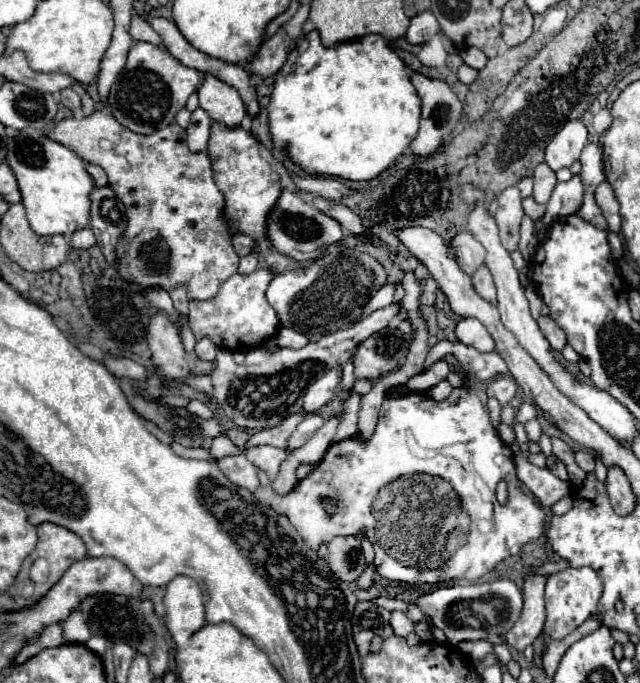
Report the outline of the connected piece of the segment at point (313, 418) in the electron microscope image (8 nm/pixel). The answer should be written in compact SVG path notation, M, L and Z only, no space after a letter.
M310 413L306 417L306 421L302 421L294 429L294 433L290 435L290 439L288 439L288 451L296 449L296 447L302 447L308 441L308 437L312 437L322 427L322 423L324 423L324 419L318 413Z

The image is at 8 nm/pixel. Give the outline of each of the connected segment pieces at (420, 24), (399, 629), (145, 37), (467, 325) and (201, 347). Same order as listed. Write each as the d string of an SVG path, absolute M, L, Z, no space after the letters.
M426 11L426 13L416 15L410 21L410 27L406 31L406 39L412 45L420 45L420 43L430 41L438 31L440 31L440 27L438 27L438 21L436 21L434 13L432 11Z
M394 611L394 613L392 613L392 619L390 619L390 625L394 627L394 633L396 633L398 637L408 637L408 635L414 631L414 625L416 625L416 623L412 623L404 613Z
M132 15L132 25L130 25L130 35L134 41L148 41L154 45L162 47L160 35L150 27L148 21L144 21L140 15Z
M462 319L456 327L456 337L460 343L476 347L478 351L494 351L494 339L478 319Z
M206 339L198 341L194 351L196 351L198 359L202 359L202 361L214 361L216 359L216 347L212 341L206 341Z

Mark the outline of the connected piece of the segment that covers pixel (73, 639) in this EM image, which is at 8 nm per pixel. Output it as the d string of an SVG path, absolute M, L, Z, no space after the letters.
M74 611L64 623L64 641L66 643L86 643L90 639L90 627L86 625L80 611Z

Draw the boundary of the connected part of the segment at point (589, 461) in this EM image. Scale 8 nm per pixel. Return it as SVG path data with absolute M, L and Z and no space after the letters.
M574 449L574 459L580 469L594 471L594 455L588 449Z

